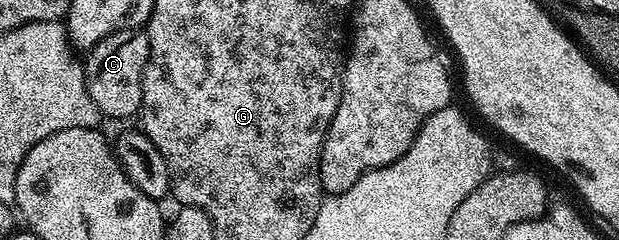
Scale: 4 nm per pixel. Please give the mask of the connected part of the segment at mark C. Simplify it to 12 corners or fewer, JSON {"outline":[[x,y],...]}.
{"outline":[[132,27],[88,48],[87,93],[106,120],[143,101],[148,30]]}

